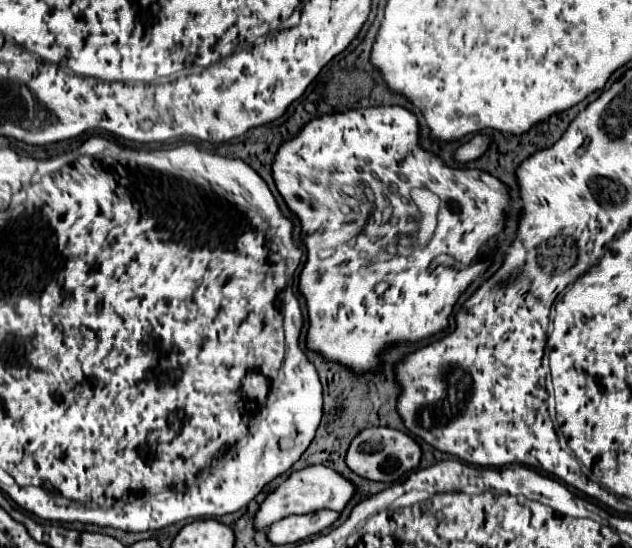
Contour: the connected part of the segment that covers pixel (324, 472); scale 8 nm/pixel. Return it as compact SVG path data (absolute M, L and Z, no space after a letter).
M311 465L301 471L291 473L259 507L257 517L255 517L255 527L257 529L267 529L275 521L289 517L289 515L301 515L301 513L311 513L317 509L333 509L333 511L343 511L345 505L355 497L357 487L353 481L345 479L341 473L337 473L331 467L325 465Z

